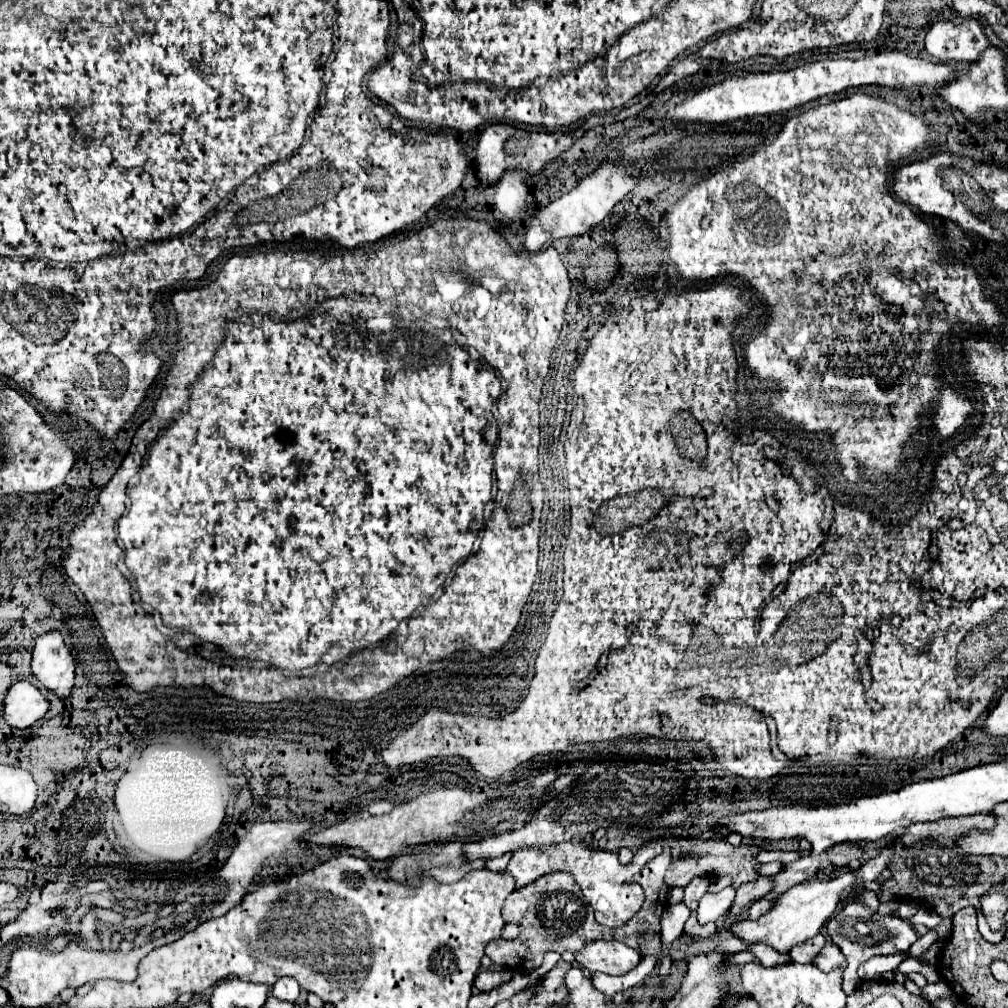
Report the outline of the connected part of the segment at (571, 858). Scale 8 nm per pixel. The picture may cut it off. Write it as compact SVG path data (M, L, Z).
M563 842L563 844L545 844L545 846L531 846L531 848L521 848L519 852L513 854L513 858L507 864L507 870L513 874L517 888L531 884L535 878L545 876L549 872L557 870L567 870L577 878L577 884L583 890L583 896L591 902L595 910L595 920L603 926L617 928L623 926L635 912L638 912L644 902L644 892L640 885L628 883L631 876L635 876L647 860L657 856L657 850L651 848L649 844L643 844L635 856L633 862L623 866L617 860L617 852L609 850L595 850L595 848L585 848L573 842Z

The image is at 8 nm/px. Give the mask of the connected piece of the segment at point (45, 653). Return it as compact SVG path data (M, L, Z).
M47 630L37 636L31 670L45 688L51 688L57 696L69 696L75 678L75 660L65 646L61 630Z

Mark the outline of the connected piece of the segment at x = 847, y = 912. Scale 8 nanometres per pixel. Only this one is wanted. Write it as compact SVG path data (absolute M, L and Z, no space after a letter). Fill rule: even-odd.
M859 902L847 904L839 914L831 916L831 920L827 922L827 934L829 934L831 942L837 944L847 958L847 968L843 972L845 994L851 994L861 982L857 976L859 964L863 964L865 960L869 960L871 956L877 956L877 954L889 956L889 954L905 952L919 938L919 934L913 930L909 920L903 920L899 916L881 916L881 914L871 912L869 908L861 906Z

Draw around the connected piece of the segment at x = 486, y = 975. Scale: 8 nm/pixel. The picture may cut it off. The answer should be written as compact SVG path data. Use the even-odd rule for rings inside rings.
M481 970L475 978L475 988L479 992L491 990L491 986L501 986L505 980L511 980L511 972L507 972L507 970Z

